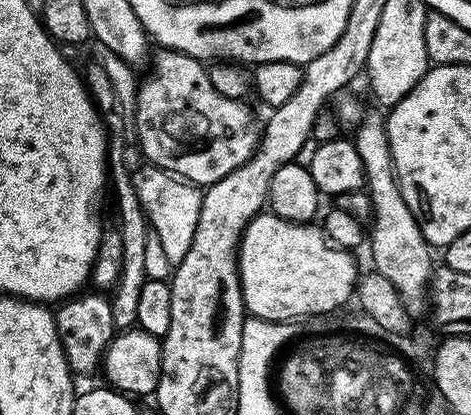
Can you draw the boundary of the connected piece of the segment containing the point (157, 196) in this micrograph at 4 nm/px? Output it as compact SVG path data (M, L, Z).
M144 164L134 174L136 192L141 208L147 218L151 233L156 234L162 242L162 249L172 268L190 252L190 244L194 240L194 228L198 224L198 212L204 199L201 187L193 186L167 170L159 170L151 164Z

